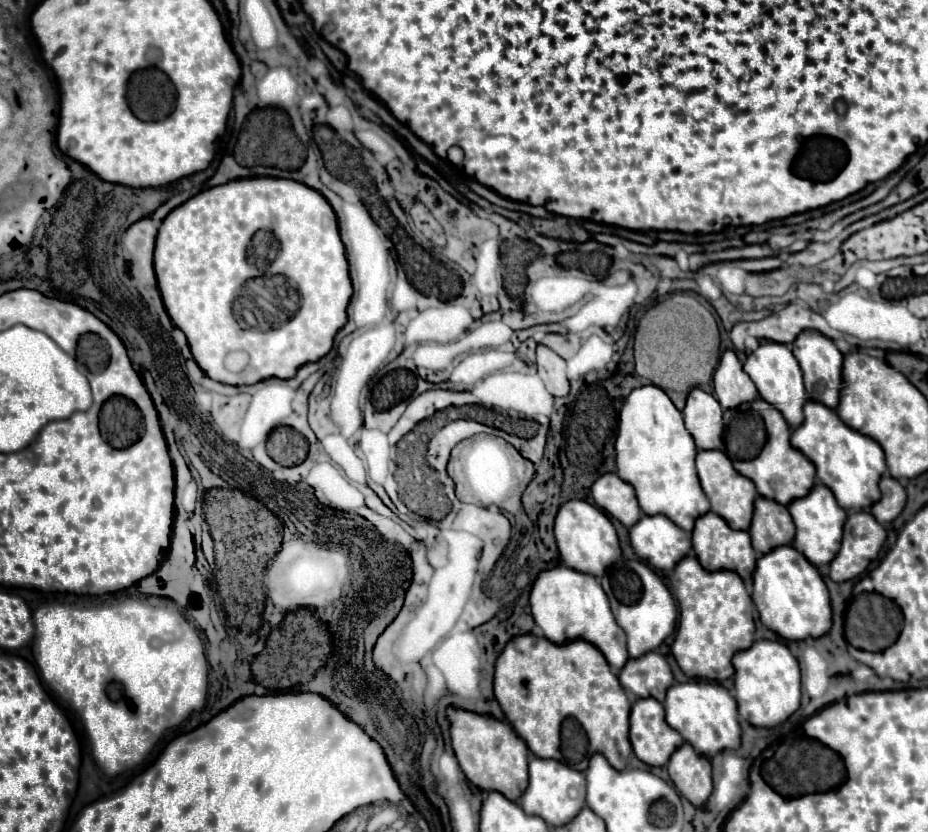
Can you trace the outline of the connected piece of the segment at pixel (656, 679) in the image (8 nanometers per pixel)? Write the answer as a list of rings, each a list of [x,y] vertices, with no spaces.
[[[653,650],[641,658],[629,658],[619,672],[619,682],[639,698],[651,696],[663,702],[665,690],[673,684],[673,674],[665,658]]]

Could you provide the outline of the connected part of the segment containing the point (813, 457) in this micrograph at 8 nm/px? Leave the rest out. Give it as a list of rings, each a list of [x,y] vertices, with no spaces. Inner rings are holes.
[[[809,400],[805,404],[805,420],[799,428],[793,430],[791,444],[815,464],[819,482],[833,490],[841,508],[853,506],[867,510],[873,502],[877,502],[877,498],[881,498],[877,484],[887,470],[881,446],[873,438],[845,426],[841,418],[837,418],[835,410],[821,402]]]

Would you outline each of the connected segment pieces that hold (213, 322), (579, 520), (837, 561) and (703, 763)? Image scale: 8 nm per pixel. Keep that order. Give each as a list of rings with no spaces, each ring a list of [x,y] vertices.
[[[241,178],[189,198],[163,220],[153,266],[169,318],[187,336],[199,368],[221,384],[257,384],[273,376],[289,380],[303,364],[325,356],[337,330],[347,322],[345,310],[353,290],[335,212],[319,192],[295,180]]]
[[[585,500],[565,502],[555,516],[553,530],[555,530],[555,540],[557,540],[561,562],[573,570],[601,576],[601,570],[605,570],[609,562],[617,562],[617,558],[621,558],[619,538],[617,538],[617,532],[611,520],[607,518],[603,510],[599,510],[597,506]]]
[[[869,512],[851,514],[845,522],[841,550],[831,562],[829,578],[845,582],[863,574],[871,560],[879,556],[885,538],[885,528]]]
[[[687,742],[677,748],[667,764],[675,788],[693,804],[703,806],[711,794],[711,762],[697,754]]]

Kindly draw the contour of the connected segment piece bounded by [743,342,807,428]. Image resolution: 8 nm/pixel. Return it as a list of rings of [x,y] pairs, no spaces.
[[[761,342],[759,348],[749,354],[743,368],[749,374],[749,378],[755,382],[759,396],[765,398],[771,406],[777,406],[777,410],[781,410],[783,418],[789,422],[791,428],[799,426],[803,418],[803,404],[807,402],[807,392],[803,386],[803,372],[791,348],[779,342]]]

